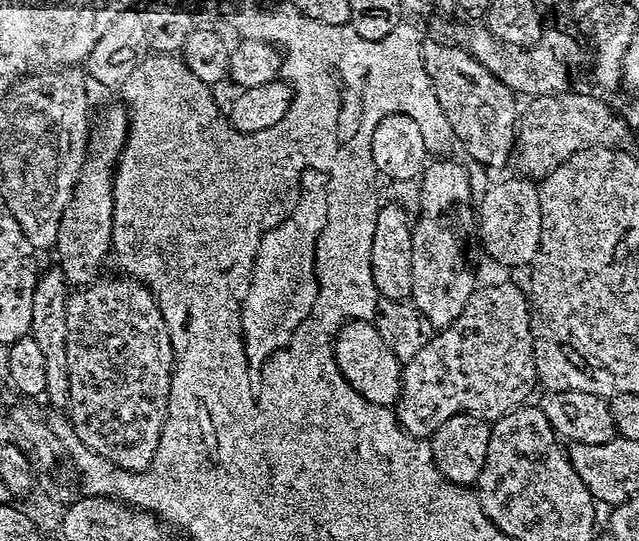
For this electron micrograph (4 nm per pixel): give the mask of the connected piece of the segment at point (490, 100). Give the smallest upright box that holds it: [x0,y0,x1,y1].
[420,39,518,170]

